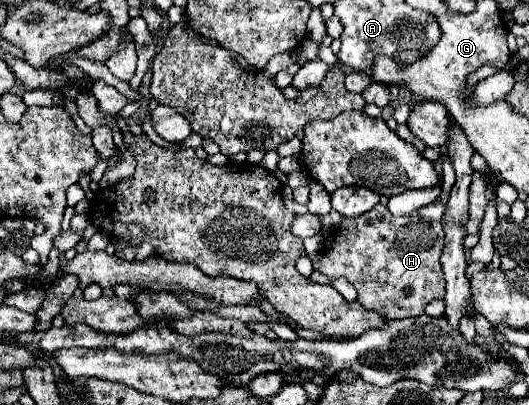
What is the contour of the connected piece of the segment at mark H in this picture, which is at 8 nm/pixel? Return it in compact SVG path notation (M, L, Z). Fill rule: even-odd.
M433 202L429 206L419 208L411 216L393 216L383 204L373 206L369 212L365 212L359 218L343 218L341 226L333 232L333 244L327 250L319 252L319 260L313 262L313 268L327 274L329 278L347 278L355 290L357 290L357 302L367 308L375 310L389 320L401 320L401 318L413 318L421 316L423 308L437 298L445 296L445 278L441 270L441 250L435 250L437 246L443 246L443 210L445 204Z

